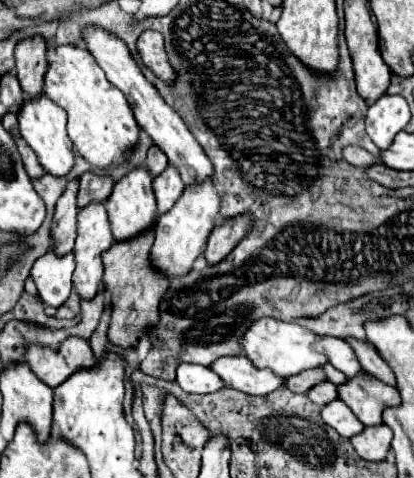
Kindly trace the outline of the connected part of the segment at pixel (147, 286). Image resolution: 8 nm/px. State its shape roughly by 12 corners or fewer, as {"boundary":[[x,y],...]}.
{"boundary":[[153,231],[103,253],[107,339],[135,347],[159,323],[167,279],[149,265]]}

